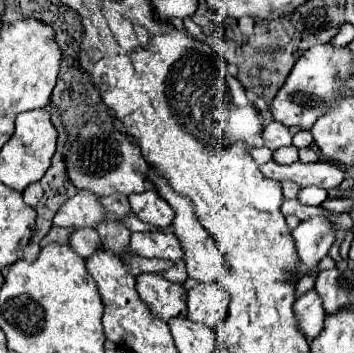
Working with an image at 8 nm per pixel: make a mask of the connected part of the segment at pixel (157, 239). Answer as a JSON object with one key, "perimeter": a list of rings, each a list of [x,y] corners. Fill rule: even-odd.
{"perimeter":[[[145,231],[131,235],[131,251],[141,257],[157,257],[179,261],[181,259],[181,245],[173,233],[165,231]]]}

